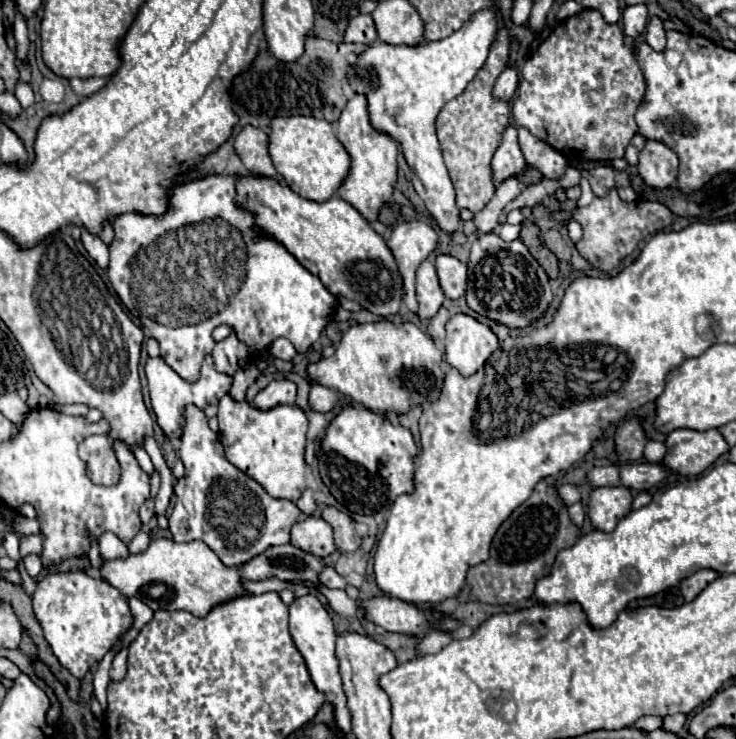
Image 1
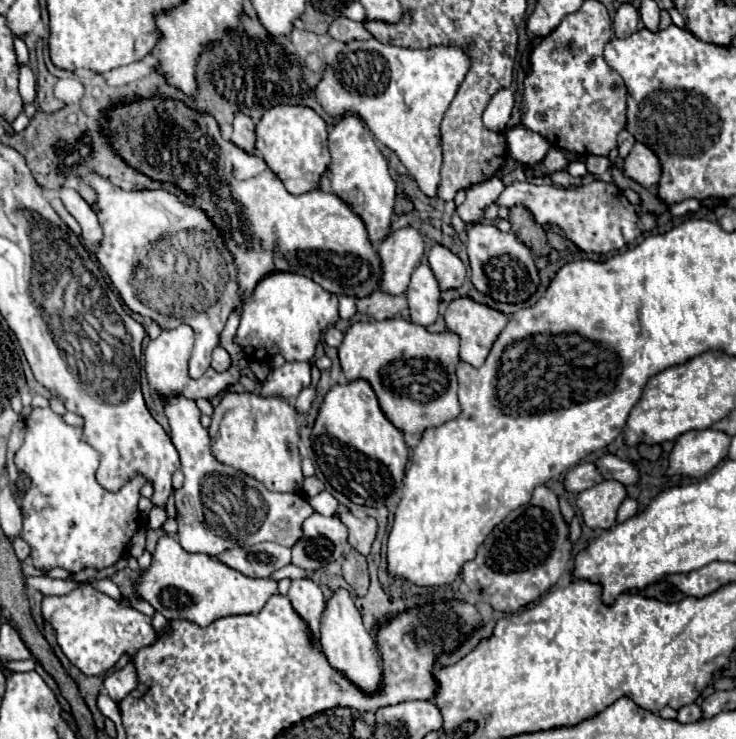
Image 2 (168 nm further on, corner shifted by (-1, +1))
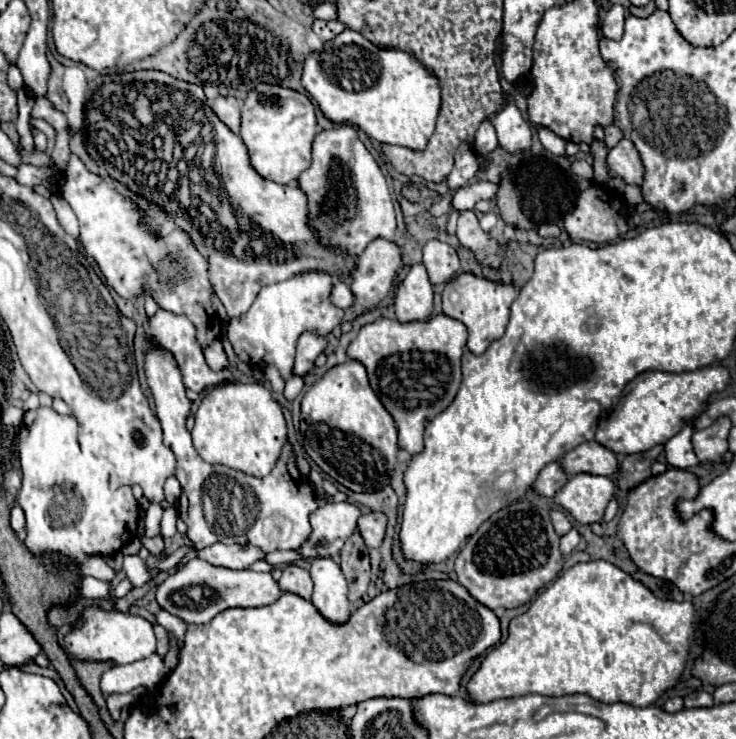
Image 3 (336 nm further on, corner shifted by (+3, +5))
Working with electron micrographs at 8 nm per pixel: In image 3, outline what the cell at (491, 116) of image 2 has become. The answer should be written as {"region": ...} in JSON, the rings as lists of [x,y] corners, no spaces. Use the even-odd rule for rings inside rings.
{"region":[[[490,118],[482,120],[478,132],[476,132],[476,150],[478,154],[486,156],[490,154],[494,148],[498,146],[498,140],[496,140],[496,130],[494,130],[494,124],[490,122]]]}

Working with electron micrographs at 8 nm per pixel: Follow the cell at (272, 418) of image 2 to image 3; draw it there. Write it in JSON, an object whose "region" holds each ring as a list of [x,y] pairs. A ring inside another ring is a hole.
{"region":[[[224,384],[204,396],[196,412],[192,440],[198,454],[208,464],[224,464],[262,478],[278,464],[286,444],[286,420],[280,404],[272,396],[272,390],[262,384]]]}

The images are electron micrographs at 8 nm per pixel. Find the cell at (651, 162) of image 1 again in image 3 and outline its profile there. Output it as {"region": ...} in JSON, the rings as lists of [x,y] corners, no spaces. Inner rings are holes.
{"region":[[[622,140],[616,148],[610,150],[608,154],[608,166],[610,172],[620,176],[626,184],[642,184],[644,180],[644,164],[630,140]]]}

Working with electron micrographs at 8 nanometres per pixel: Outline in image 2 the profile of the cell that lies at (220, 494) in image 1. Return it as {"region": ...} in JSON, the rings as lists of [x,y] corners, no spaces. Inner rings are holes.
{"region":[[[174,394],[164,400],[164,414],[170,424],[170,438],[174,448],[180,454],[182,460],[182,474],[184,474],[184,486],[176,490],[176,510],[178,510],[178,536],[180,546],[188,552],[202,552],[208,556],[218,556],[220,552],[228,548],[238,546],[254,546],[258,542],[276,542],[286,548],[292,548],[302,538],[302,522],[314,512],[308,504],[308,498],[304,492],[270,492],[258,482],[256,478],[234,470],[230,466],[220,464],[212,452],[210,452],[210,438],[206,428],[200,424],[200,410],[196,408],[194,400],[188,400],[180,394]]]}

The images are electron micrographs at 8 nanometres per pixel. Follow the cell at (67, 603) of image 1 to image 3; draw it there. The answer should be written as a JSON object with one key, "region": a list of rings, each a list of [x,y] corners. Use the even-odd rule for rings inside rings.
{"region":[[[86,606],[74,622],[74,630],[64,636],[64,650],[80,662],[110,660],[114,664],[130,664],[152,656],[156,650],[156,638],[152,624],[140,616],[120,610],[104,610],[100,606]]]}

